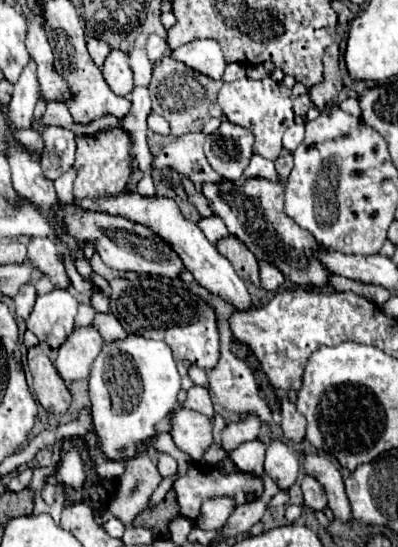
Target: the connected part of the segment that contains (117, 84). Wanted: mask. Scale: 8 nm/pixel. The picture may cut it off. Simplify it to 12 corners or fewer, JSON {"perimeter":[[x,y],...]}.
{"perimeter":[[111,50],[101,70],[117,96],[133,90],[123,52]]}

